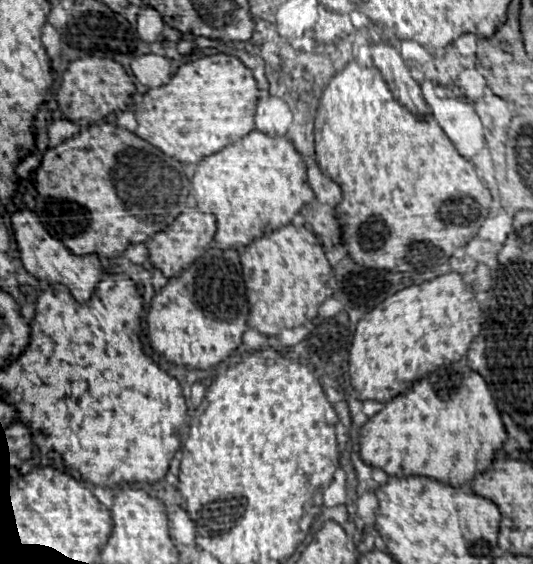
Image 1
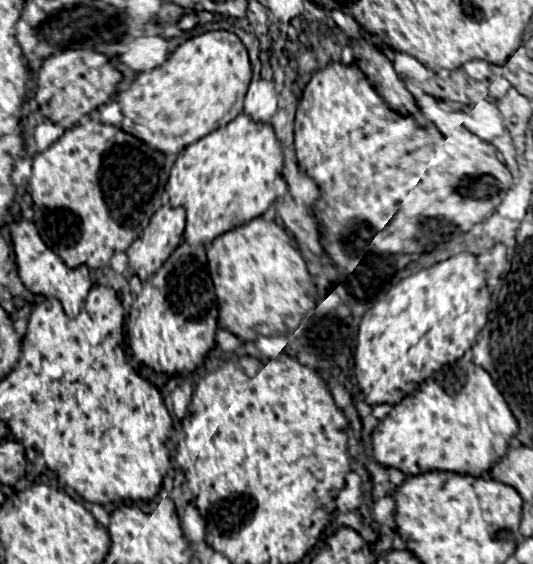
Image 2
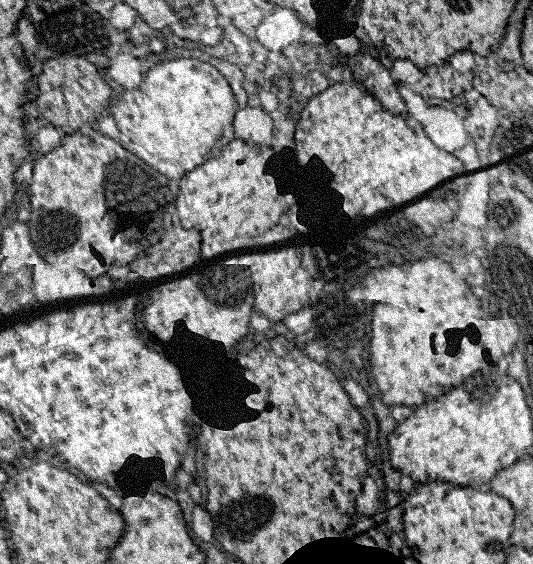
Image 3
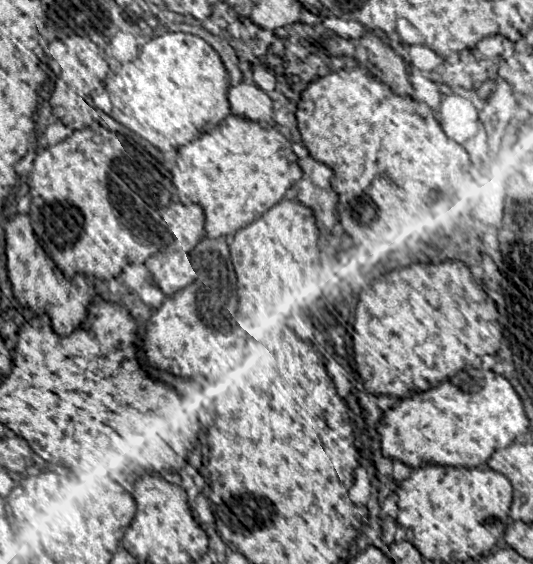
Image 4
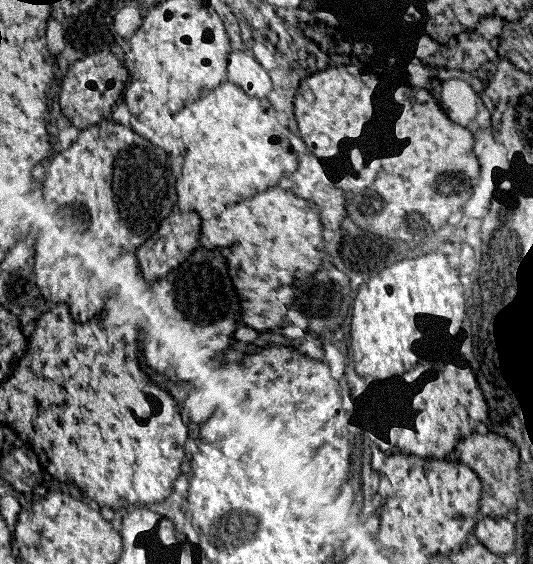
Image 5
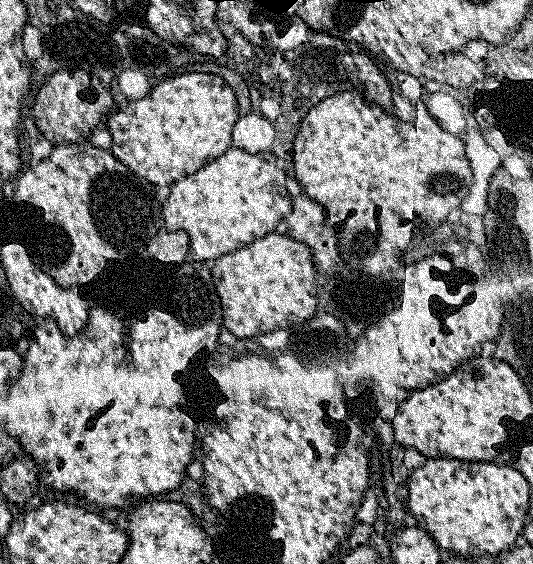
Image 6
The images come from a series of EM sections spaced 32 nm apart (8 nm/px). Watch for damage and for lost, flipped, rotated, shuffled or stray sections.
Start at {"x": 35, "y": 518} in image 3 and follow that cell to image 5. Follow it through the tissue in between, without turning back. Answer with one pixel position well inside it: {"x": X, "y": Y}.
{"x": 68, "y": 549}

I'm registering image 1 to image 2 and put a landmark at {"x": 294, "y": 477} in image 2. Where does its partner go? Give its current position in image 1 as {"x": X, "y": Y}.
{"x": 286, "y": 473}

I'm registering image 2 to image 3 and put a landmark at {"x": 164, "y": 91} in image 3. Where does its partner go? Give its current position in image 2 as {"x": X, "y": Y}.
{"x": 189, "y": 65}

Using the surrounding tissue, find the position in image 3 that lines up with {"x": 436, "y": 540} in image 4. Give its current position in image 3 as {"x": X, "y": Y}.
{"x": 441, "y": 561}

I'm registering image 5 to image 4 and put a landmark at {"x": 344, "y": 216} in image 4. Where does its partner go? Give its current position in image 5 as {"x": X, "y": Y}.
{"x": 348, "y": 210}

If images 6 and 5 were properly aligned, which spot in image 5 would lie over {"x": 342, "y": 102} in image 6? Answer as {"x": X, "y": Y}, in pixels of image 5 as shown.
{"x": 347, "y": 75}

